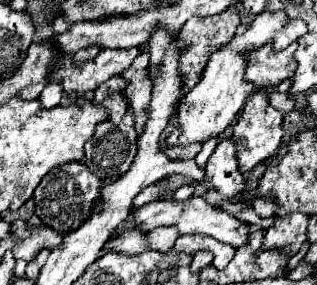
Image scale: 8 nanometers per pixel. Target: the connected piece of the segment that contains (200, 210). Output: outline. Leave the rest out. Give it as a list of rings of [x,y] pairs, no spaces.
[[[174,197],[170,199],[160,199],[160,201],[152,201],[140,209],[132,209],[130,211],[130,225],[134,227],[142,227],[142,231],[150,231],[154,227],[160,227],[160,225],[170,225],[170,227],[176,227],[182,235],[184,233],[198,233],[198,235],[210,235],[222,243],[228,243],[232,247],[240,247],[246,243],[246,235],[248,235],[248,229],[244,227],[242,221],[238,221],[236,217],[228,215],[226,211],[214,207],[212,203],[208,203],[204,197],[190,197],[186,201],[176,201]]]

